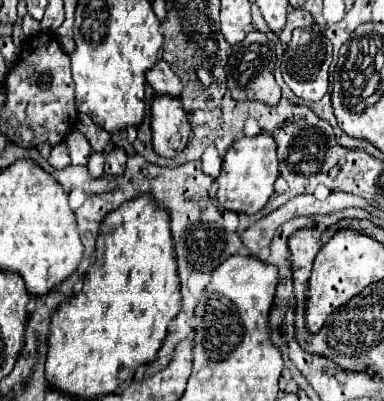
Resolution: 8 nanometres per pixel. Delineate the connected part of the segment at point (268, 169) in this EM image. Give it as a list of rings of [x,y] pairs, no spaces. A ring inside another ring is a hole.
[[[259,133],[255,137],[241,137],[235,141],[225,159],[223,169],[217,179],[217,201],[223,209],[233,213],[257,213],[265,207],[269,197],[273,195],[273,183],[279,175],[277,155],[275,155],[275,139],[267,133]]]

